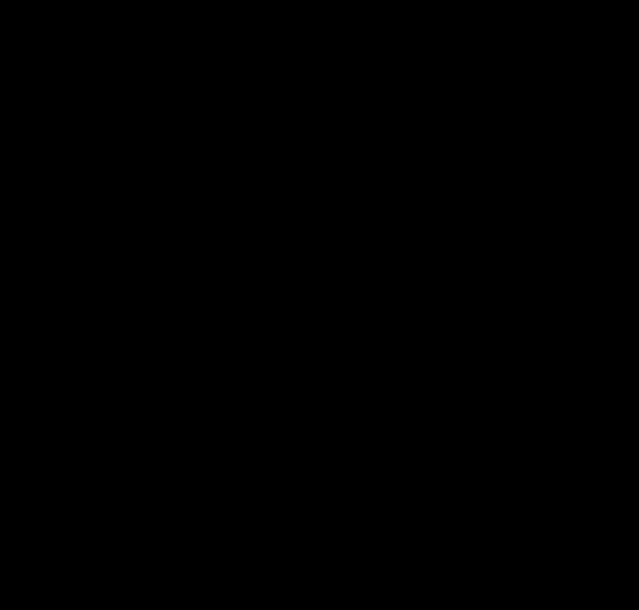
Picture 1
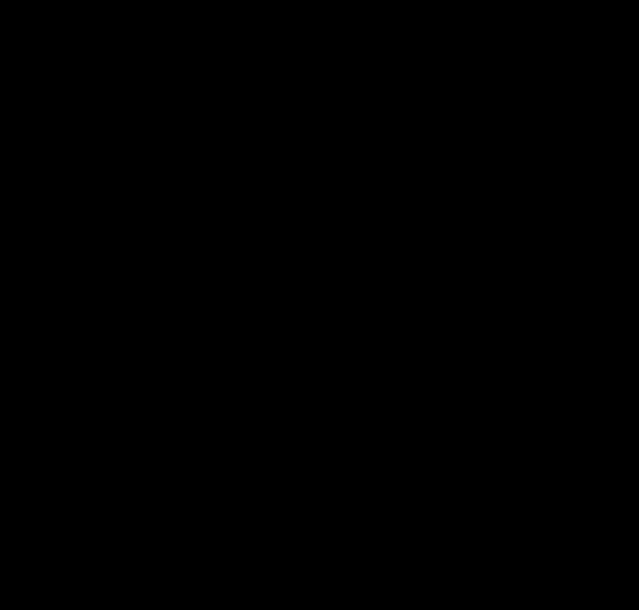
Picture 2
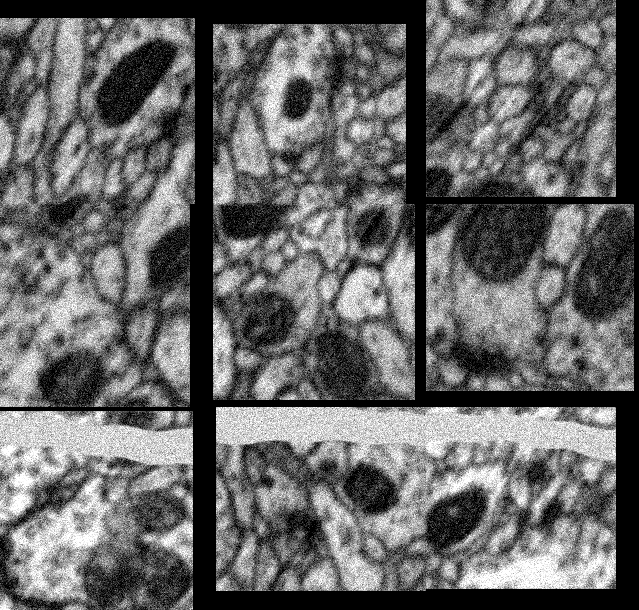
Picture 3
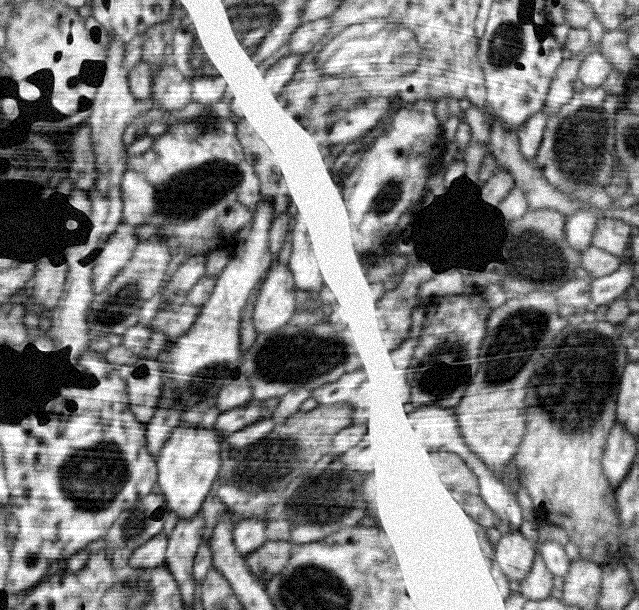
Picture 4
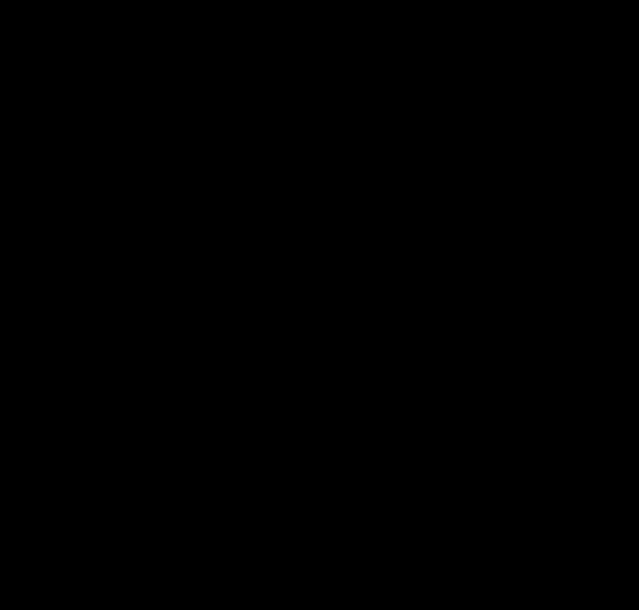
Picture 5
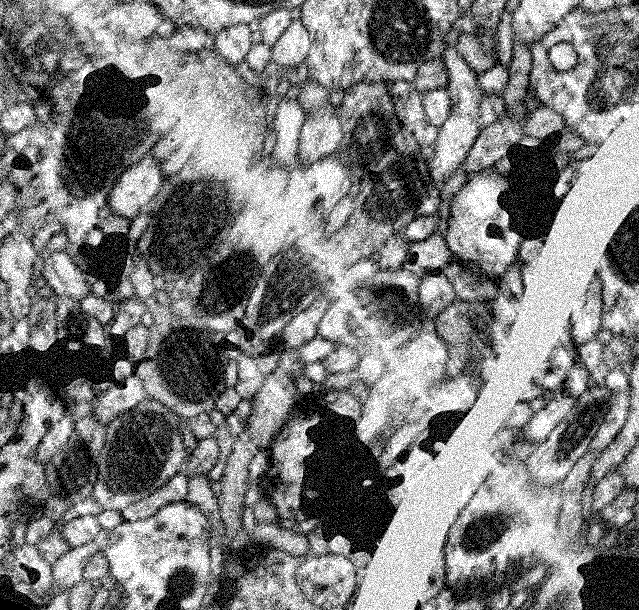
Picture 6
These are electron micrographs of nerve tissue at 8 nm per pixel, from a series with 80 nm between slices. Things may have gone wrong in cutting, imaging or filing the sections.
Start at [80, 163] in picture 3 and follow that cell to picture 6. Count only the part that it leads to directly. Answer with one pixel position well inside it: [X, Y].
[610, 426]

